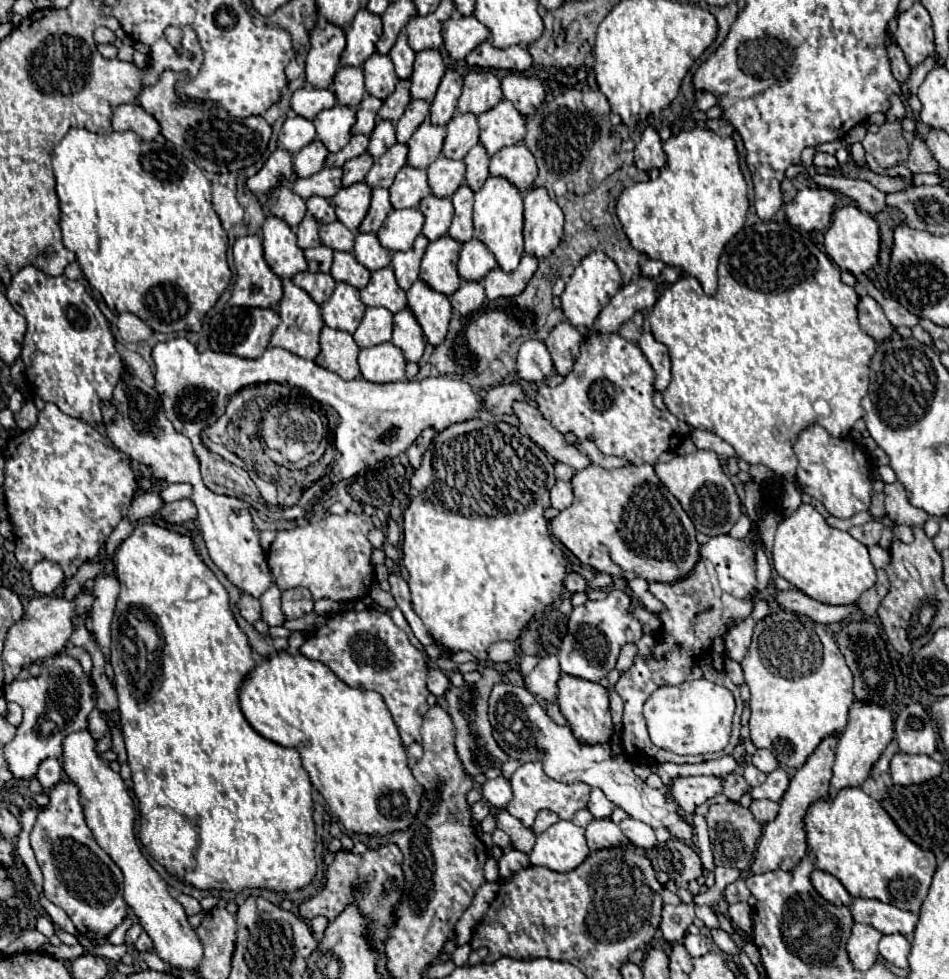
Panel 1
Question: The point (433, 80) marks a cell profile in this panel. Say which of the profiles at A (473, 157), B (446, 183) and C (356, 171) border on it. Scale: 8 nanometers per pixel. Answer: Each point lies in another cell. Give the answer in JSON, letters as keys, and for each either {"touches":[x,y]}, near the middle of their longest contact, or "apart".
{"A":"apart","B":"apart","C":"apart"}

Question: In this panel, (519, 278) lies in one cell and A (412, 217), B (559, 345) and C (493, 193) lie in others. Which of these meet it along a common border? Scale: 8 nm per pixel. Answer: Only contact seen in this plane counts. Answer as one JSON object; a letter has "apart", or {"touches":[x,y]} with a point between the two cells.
{"A":"apart","B":"apart","C":{"touches":[514,269]}}

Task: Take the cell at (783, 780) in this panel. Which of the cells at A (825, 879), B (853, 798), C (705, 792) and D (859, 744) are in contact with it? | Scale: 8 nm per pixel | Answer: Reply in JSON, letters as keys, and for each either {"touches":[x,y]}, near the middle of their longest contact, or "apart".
{"A":"apart","B":"apart","C":"apart","D":"apart"}

